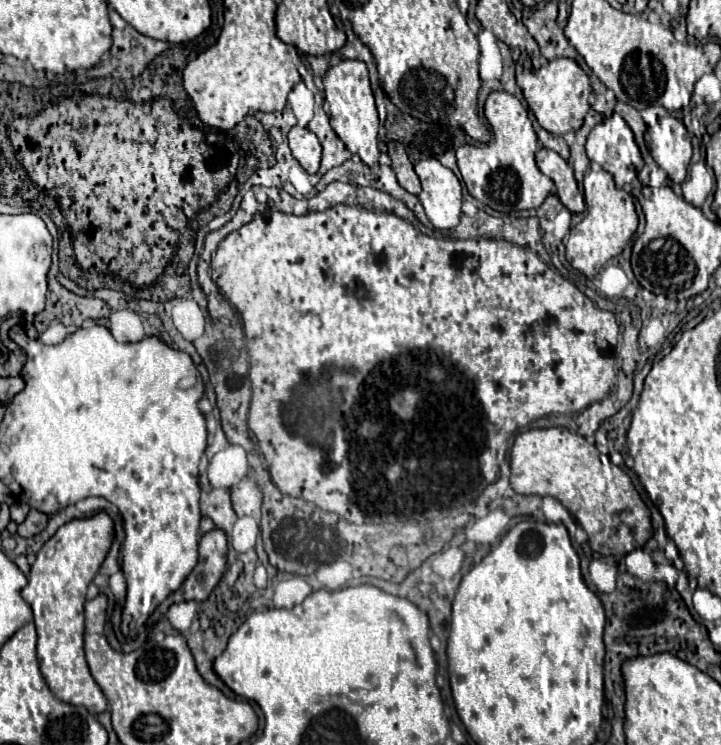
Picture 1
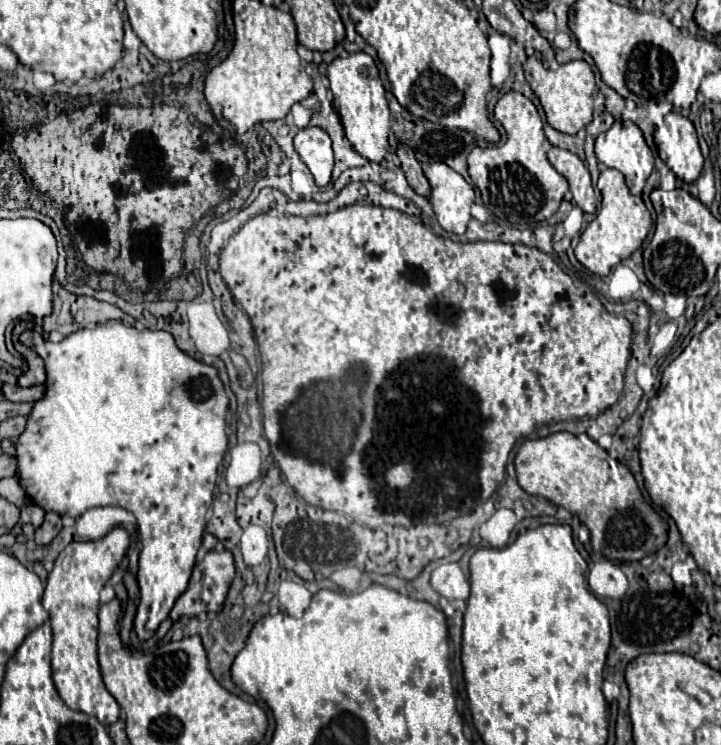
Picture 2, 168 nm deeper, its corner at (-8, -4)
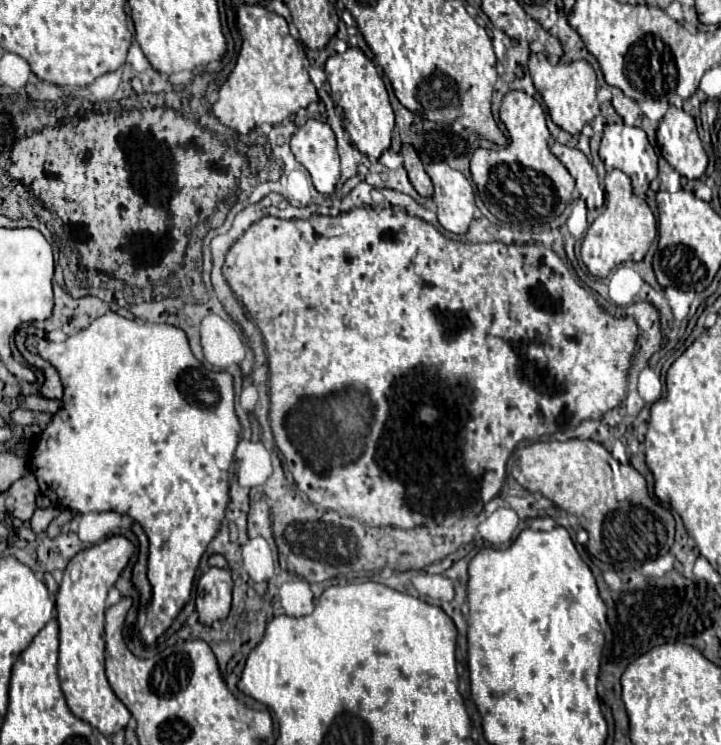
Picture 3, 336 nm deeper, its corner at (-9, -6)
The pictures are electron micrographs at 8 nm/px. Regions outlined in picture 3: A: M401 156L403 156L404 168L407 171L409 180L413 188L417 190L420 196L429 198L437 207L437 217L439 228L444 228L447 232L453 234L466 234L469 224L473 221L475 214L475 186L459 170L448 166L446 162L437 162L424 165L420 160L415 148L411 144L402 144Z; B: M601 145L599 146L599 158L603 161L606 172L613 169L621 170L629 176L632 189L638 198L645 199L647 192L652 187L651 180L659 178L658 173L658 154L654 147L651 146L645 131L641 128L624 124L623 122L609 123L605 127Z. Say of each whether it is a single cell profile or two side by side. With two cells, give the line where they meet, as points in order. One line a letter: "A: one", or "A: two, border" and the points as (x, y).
A: two, border (424, 165), (423, 169), (433, 186), (432, 195)
B: one

